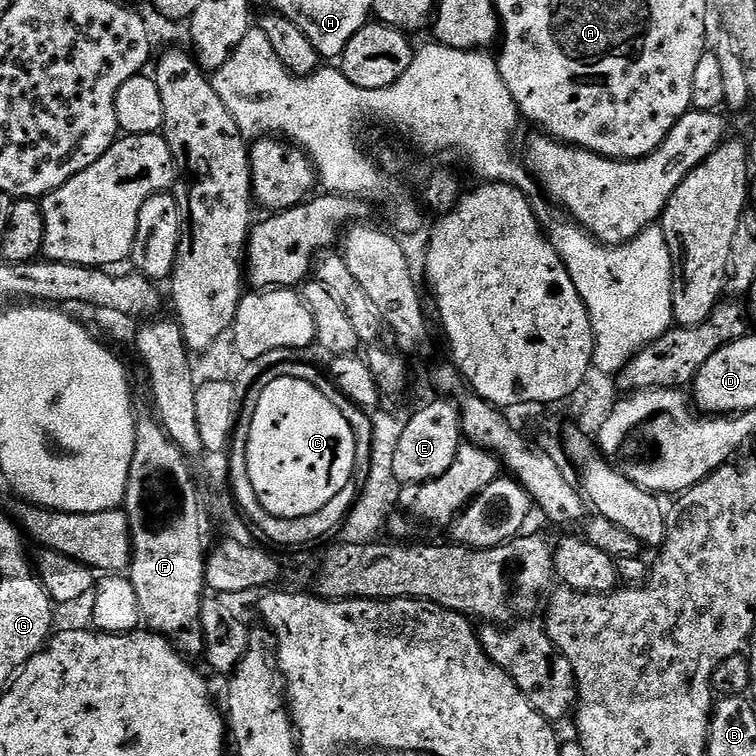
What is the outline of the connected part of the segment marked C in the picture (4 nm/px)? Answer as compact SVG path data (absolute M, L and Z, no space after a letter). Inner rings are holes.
M280 376L261 390L256 409L250 412L246 466L250 486L254 486L254 494L258 494L258 502L262 502L267 512L283 520L306 518L322 510L330 498L353 483L357 475L354 466L354 430L350 430L350 422L342 418L342 413L331 404L330 398L319 392L307 378L300 377L299 380L296 376Z

